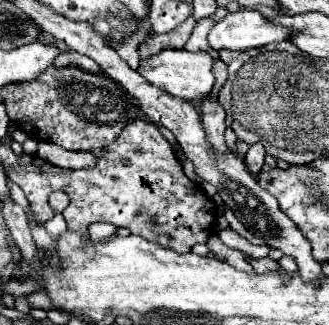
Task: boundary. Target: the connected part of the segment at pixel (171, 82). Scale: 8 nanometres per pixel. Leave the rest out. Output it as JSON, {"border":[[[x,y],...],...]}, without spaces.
{"border":[[[163,50],[155,56],[149,56],[139,62],[137,72],[147,78],[153,86],[169,92],[171,96],[183,98],[183,100],[201,100],[207,96],[213,88],[213,74],[211,74],[213,58],[205,52],[187,52],[187,50]]]}

